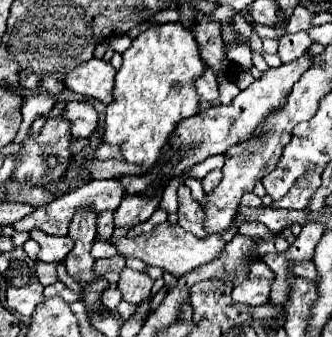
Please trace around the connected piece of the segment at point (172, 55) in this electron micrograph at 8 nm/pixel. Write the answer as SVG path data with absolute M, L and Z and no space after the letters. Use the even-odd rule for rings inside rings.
M167 22L141 32L131 48L123 52L123 66L115 76L115 100L105 108L101 140L119 146L129 164L141 166L143 172L149 172L175 130L175 124L197 114L199 98L193 90L193 80L201 74L203 62L199 58L199 46L187 28ZM175 82L181 84L179 90L173 88Z

